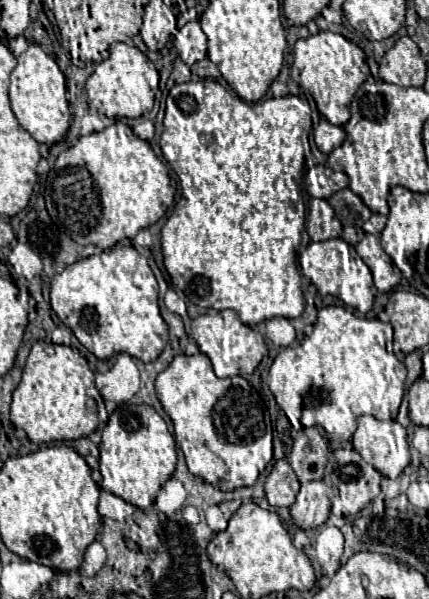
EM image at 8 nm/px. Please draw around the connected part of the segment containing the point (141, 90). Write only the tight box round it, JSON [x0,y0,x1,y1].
[85,44,159,118]

